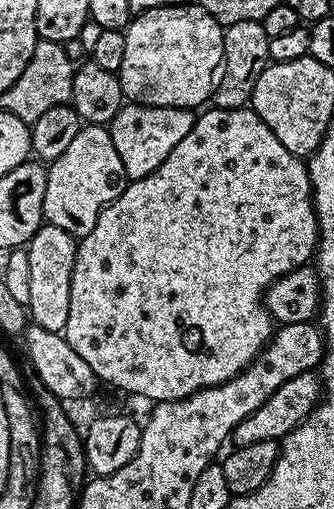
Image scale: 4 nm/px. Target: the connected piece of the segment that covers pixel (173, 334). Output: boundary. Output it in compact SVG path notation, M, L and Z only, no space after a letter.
M251 107L238 109L209 108L200 114L190 132L174 146L170 156L154 172L144 178L129 181L120 197L107 204L98 216L98 224L79 239L76 259L70 280L70 316L66 316L64 339L90 364L101 383L109 382L128 394L149 398L149 403L177 402L203 390L205 386L221 386L244 370L252 359L267 345L274 333L274 322L269 317L262 295L276 278L290 273L298 265L297 259L288 258L284 242L292 238L288 225L304 230L314 222L314 191L307 165L293 156L274 132Z

